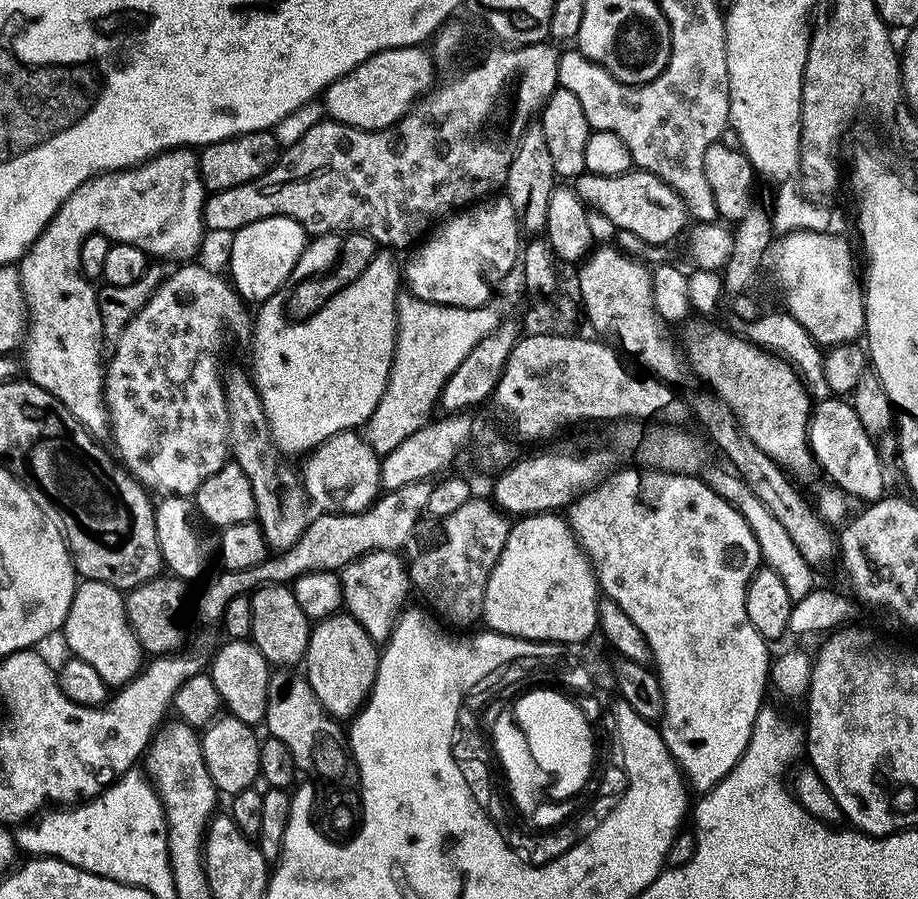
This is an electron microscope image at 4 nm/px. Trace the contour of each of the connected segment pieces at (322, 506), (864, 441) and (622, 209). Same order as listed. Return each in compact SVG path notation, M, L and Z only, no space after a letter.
M359 431L339 432L330 437L326 442L322 442L318 447L307 453L302 468L302 483L304 491L308 493L309 501L313 505L317 504L317 509L329 512L361 512L375 504L382 495L380 482L381 453L375 452L367 439Z
M828 398L815 405L812 419L808 421L808 441L815 459L824 467L837 487L851 497L861 496L864 502L880 499L885 495L884 464L880 461L877 441L862 426L855 408L844 398Z
M633 170L621 176L603 176L585 171L574 181L576 193L589 209L601 212L610 223L648 244L668 244L689 227L688 207L683 198L653 172Z

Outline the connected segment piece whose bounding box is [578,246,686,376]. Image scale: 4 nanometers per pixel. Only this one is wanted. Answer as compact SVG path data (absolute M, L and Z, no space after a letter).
M599 248L579 265L578 274L580 296L591 326L598 331L595 333L614 334L617 345L627 355L639 358L653 375L685 371L686 364L672 340L671 327L655 306L651 269L614 248Z

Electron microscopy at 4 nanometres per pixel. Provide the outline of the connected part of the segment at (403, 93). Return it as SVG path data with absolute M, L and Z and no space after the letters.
M423 47L387 48L354 66L350 74L338 78L322 94L325 113L339 124L378 132L390 128L409 115L413 104L433 87L434 60Z

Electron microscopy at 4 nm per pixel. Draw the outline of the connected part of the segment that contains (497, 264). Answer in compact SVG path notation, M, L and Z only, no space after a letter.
M507 195L492 199L457 211L427 233L408 264L408 284L415 299L459 308L479 306L493 295L488 284L506 279L508 271L517 267L522 252L520 217Z

